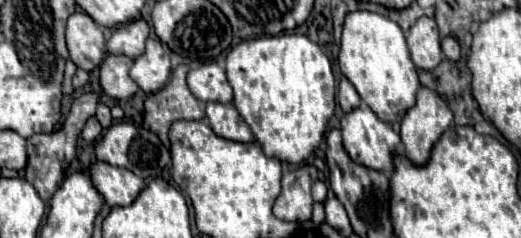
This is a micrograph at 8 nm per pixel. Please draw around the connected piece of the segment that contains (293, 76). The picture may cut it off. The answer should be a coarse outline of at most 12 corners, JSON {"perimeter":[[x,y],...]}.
{"perimeter":[[306,35],[226,55],[234,107],[266,157],[302,163],[334,115]]}

